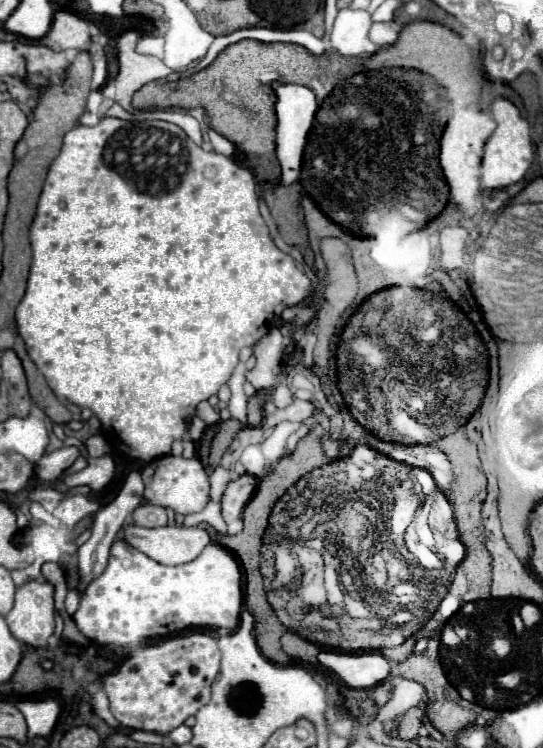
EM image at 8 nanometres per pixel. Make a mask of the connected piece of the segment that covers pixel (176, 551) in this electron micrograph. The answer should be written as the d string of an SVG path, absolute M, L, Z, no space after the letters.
M124 526L124 540L142 550L146 556L160 564L186 564L194 560L204 546L210 544L210 536L204 528L188 528L188 526L160 526L160 528L144 528L144 526Z

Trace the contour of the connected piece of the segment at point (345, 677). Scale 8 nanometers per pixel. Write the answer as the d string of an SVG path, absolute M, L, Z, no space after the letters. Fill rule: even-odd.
M322 650L318 654L318 662L332 670L350 688L372 688L384 682L390 674L388 658L384 658L380 652L344 654Z

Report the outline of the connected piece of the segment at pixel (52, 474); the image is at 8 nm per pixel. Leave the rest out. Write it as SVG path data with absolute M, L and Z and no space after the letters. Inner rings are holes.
M62 448L62 450L56 450L56 452L44 454L44 456L34 464L34 472L36 472L36 476L42 478L42 480L50 480L50 482L60 480L60 478L62 478L60 472L68 470L68 468L64 468L64 466L72 466L78 456L80 456L80 454L78 454L78 450L74 450L74 448Z

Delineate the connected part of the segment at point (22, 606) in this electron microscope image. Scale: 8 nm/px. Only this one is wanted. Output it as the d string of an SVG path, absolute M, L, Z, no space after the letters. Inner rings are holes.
M28 580L18 586L14 606L4 618L20 642L44 648L54 634L54 586L48 580Z

